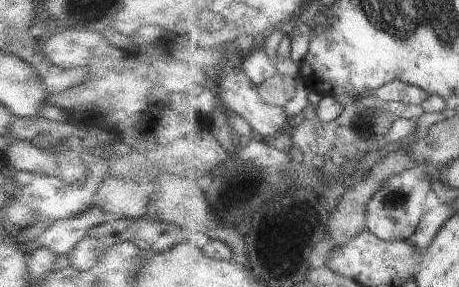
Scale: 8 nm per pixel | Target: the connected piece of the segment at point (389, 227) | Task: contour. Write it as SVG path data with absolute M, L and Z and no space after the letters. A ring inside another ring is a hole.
M419 164L387 180L369 204L366 215L368 231L383 241L412 240L420 231L420 223L427 214L425 202L429 200L429 194L433 191L437 174L438 169L432 165Z

